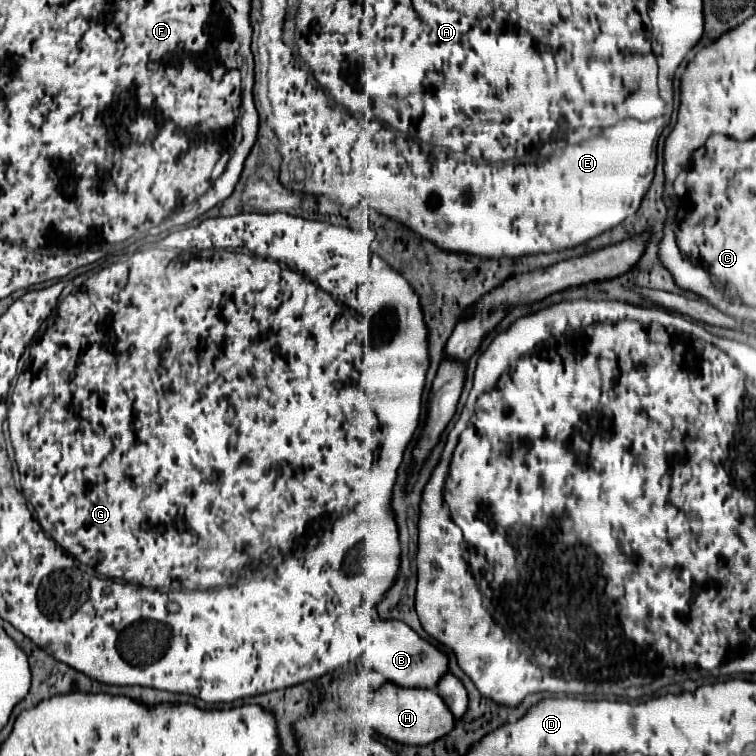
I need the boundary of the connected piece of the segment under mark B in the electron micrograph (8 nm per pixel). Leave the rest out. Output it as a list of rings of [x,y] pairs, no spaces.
[[[397,620],[373,622],[369,628],[369,646],[365,650],[365,664],[383,674],[385,682],[395,682],[407,688],[429,688],[435,690],[443,672],[449,672],[449,656],[431,642],[419,638],[407,624]]]

